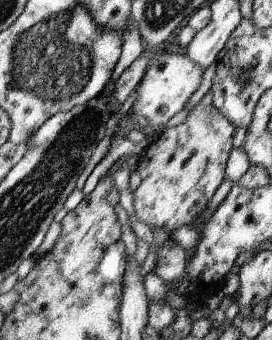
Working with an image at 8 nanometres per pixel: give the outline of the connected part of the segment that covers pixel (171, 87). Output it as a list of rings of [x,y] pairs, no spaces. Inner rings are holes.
[[[159,52],[152,63],[147,67],[142,81],[135,89],[136,100],[130,114],[135,117],[144,117],[152,129],[165,127],[169,119],[172,119],[189,102],[190,96],[201,86],[204,78],[204,70],[188,59],[186,55]]]

